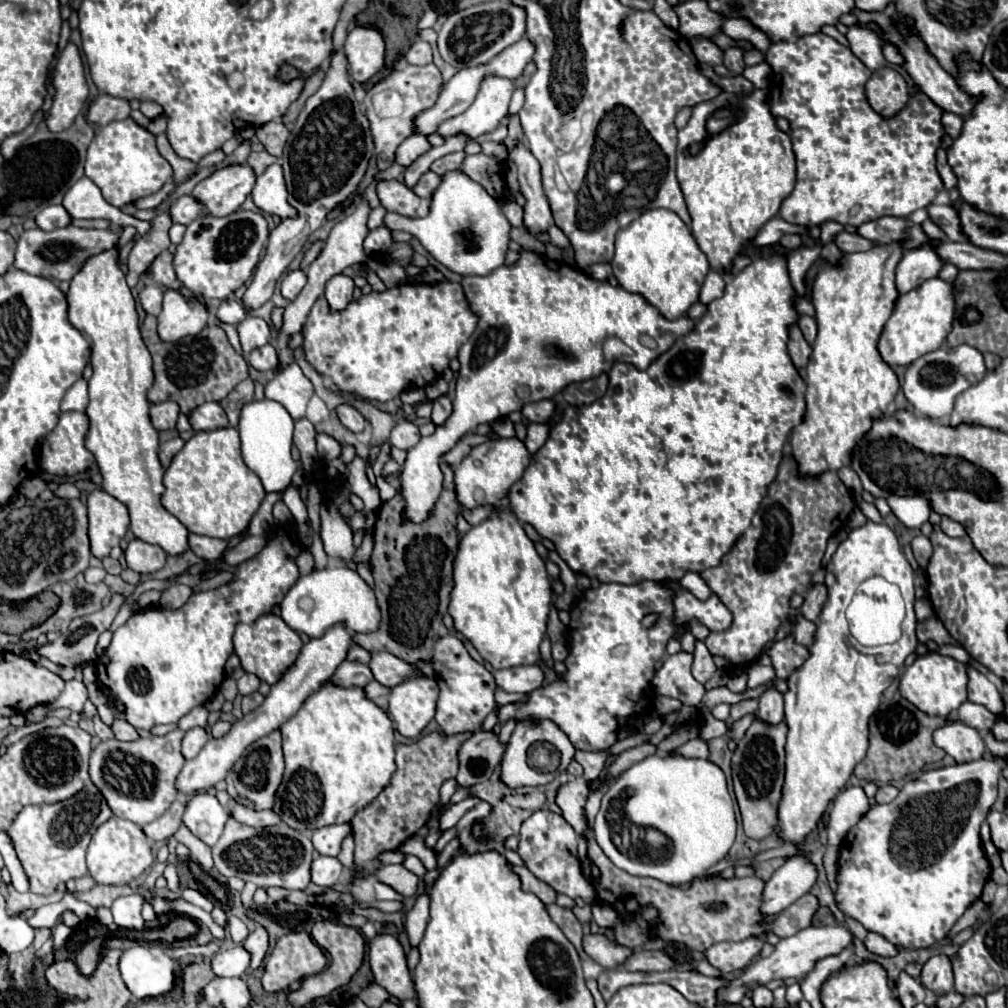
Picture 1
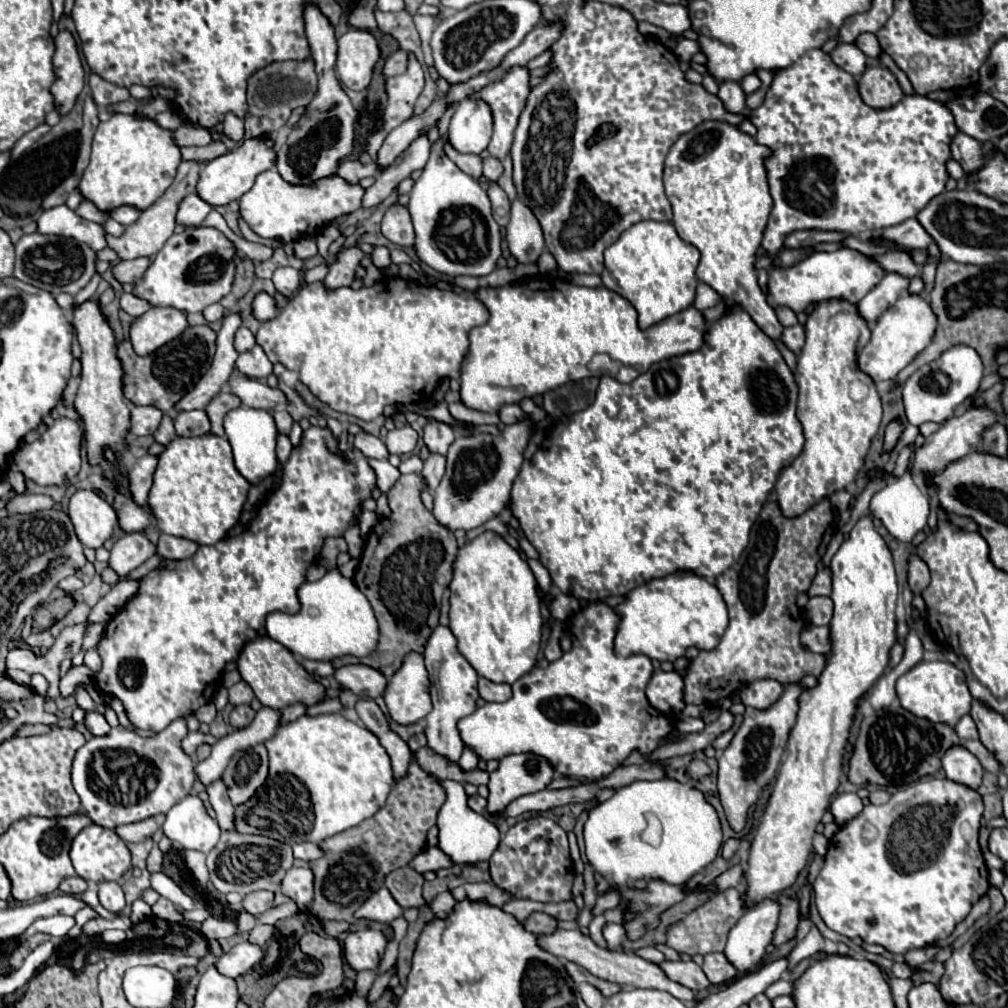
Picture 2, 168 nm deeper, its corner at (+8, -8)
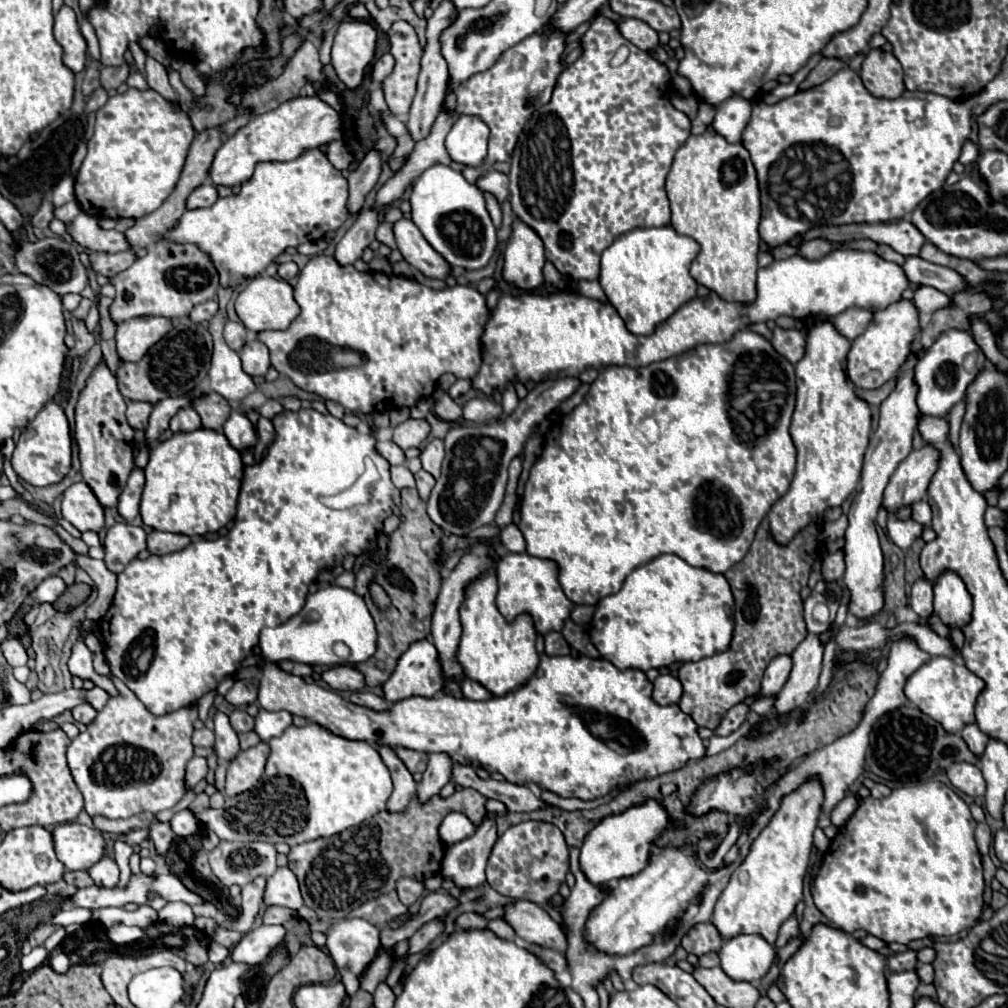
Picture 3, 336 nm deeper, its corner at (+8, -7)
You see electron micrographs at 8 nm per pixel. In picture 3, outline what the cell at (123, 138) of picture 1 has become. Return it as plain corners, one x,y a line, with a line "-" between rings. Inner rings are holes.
128,89
126,93
116,93
108,99
108,103
96,111
96,123
94,123
94,135
88,141
88,153
82,161
82,167
76,175
74,183
74,195
80,203
82,211
94,217
132,217
140,219
152,211
156,211
168,195
174,191
176,181
182,173
188,147
194,139
196,131
190,123
190,117
186,111
180,109
180,105
170,103
154,89

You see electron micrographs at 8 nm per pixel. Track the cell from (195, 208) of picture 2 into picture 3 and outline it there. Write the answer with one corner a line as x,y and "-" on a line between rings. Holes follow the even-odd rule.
206,181
202,187
198,187
198,189
194,189
192,193
190,193
190,197
188,197
188,209
198,209
198,207
210,207
210,205
214,205
216,203
216,199
218,199
218,191
216,191
216,187
214,187
214,183
210,183
210,181

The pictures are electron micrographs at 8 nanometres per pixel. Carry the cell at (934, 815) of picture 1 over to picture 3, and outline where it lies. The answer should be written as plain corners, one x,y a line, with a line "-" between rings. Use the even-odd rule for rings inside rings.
928,781
928,783
920,783
914,787
900,787
894,789
890,797
884,799
874,799
874,797
866,797
860,801
860,807
856,809
856,813
850,817
850,821
838,831
838,835
832,839
826,857
820,865
820,871
814,879
812,885
812,897
816,907
828,917
828,921
838,927
844,929
848,933
856,931
856,929
864,929
870,935
876,935
878,939
886,941
886,943
904,943
908,945
914,939
924,939
930,935
938,935
938,937
952,937
958,935
970,927
974,927
976,923
980,923
982,917
982,909
984,909
984,879
982,879
982,863
980,863
980,851
976,847
974,841
974,829
976,829
976,821
970,815
968,805
944,783
938,781

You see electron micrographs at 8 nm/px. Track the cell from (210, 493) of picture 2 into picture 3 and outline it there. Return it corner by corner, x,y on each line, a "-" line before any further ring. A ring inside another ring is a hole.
196,429
174,433
170,439
156,443
144,467
146,485
140,501
144,525
188,537
222,529
236,515
242,467
240,453
228,443
226,435
218,431

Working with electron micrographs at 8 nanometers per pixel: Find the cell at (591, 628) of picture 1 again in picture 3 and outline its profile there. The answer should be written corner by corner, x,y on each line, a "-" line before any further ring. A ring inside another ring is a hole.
542,655
536,675
524,687
520,687
518,691
512,691
512,693
504,695
504,697
492,697
492,699
486,699
486,701
468,701
468,699
456,699
456,697
452,697
448,693
442,693
442,695
436,695
436,697
410,697
410,699
402,699
398,703
392,703
386,711
374,711
374,709
368,709
368,707
362,707
362,705
354,705
354,703
342,699
340,693
336,693
332,689
324,689
324,687
314,685
314,683
304,683
300,677
280,671
274,663
260,663
260,665
262,665
262,679
260,679
258,701
260,701
260,705
266,711
288,711
292,715
304,717
306,721
318,723
322,729
326,729
326,731
330,731
330,733
334,733
338,737
352,739
352,741
368,741
372,745
378,743
378,745
386,745
386,747
406,747
406,749
414,749
414,751
422,751
422,753
446,753
456,763
466,763
470,767
482,767
488,773
498,771
510,783
518,783
518,785
522,785
522,783
536,783
538,787
542,787
546,791
552,791
552,793
556,793
560,797
576,797
576,799
582,799
582,801
594,801
598,797
608,795
614,787
622,787
622,785
630,785
630,783
636,783
636,781
654,779
654,777
658,777
662,773
670,773
670,771
682,769
688,761
700,759
706,753
704,743
702,743
702,739
698,735
698,725
690,719
690,715
682,713
677,704
662,706
654,703
654,699
652,699
652,683
646,679
646,675
642,671
638,671
638,669
620,671
620,669
616,669
606,659
588,659
584,655
578,657
578,659
576,657
570,657
570,655
568,657

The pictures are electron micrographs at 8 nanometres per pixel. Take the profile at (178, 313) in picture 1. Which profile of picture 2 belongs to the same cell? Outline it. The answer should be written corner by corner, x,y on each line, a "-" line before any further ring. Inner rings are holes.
150,308
132,324
130,342
136,354
146,356
178,338
186,328
188,320
184,312
178,312
176,308

